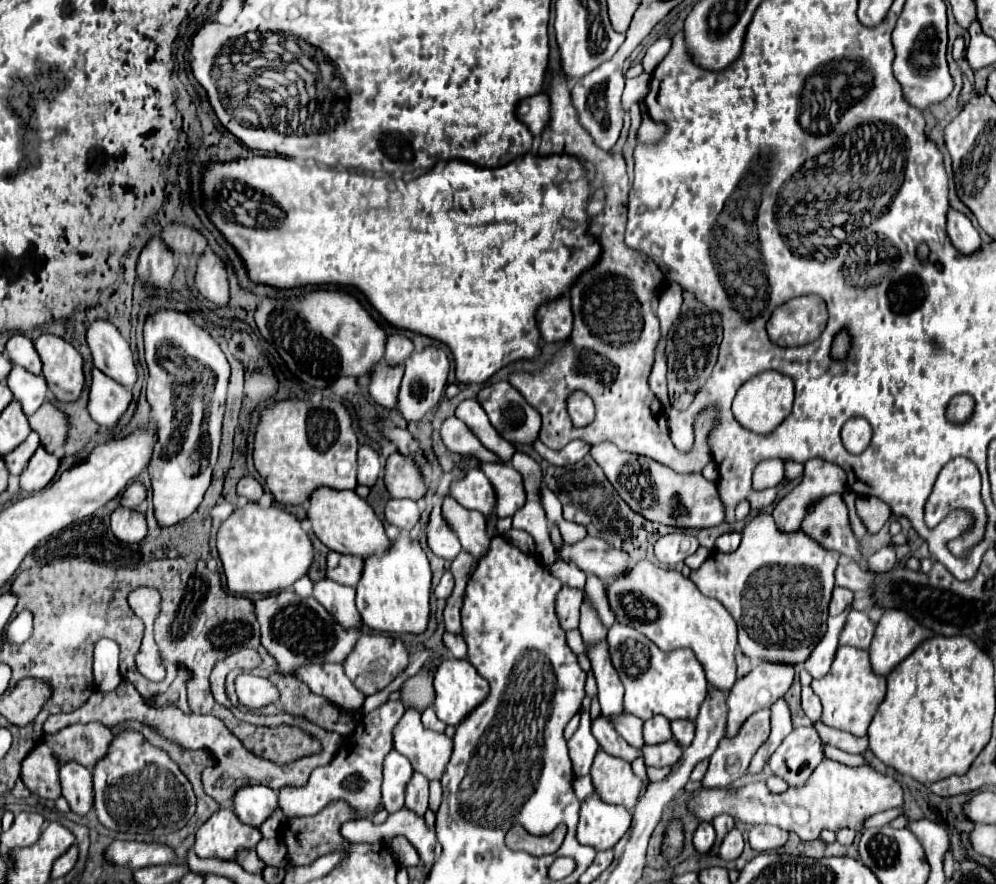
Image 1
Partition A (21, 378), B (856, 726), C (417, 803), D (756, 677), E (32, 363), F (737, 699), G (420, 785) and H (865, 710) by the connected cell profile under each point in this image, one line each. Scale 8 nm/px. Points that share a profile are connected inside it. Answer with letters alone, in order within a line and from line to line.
A
B H
C G
D F
E

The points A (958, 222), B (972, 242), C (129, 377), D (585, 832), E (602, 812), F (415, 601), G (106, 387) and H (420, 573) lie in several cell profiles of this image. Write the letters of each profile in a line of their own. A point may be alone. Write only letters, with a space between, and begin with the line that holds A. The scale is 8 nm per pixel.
A B
C
D E
F H
G

